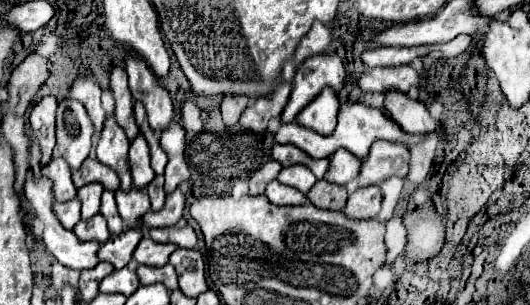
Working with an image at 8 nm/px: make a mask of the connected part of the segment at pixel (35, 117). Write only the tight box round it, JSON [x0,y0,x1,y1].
[30,96,58,166]

